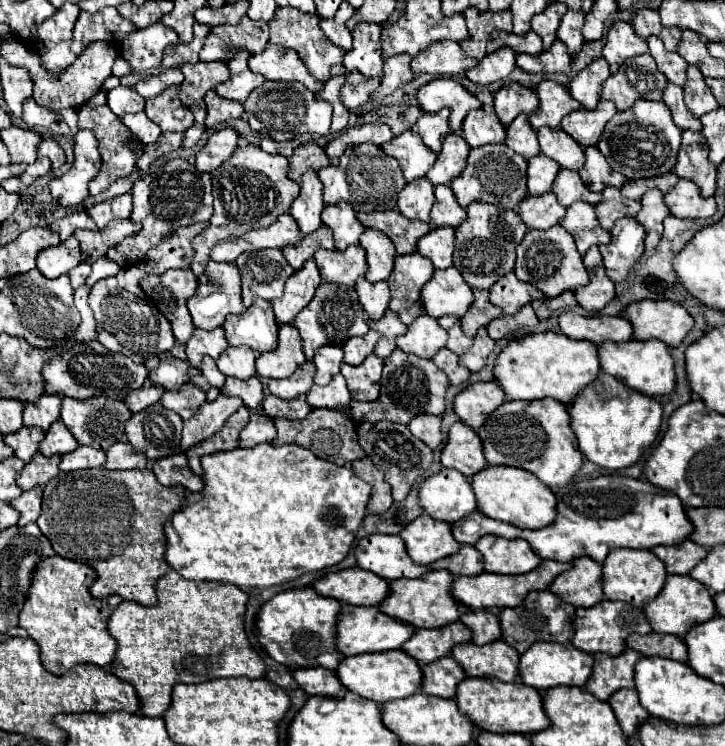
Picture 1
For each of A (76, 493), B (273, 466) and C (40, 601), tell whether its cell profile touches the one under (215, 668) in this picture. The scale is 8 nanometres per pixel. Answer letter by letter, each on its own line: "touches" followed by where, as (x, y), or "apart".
A: touches (154, 590)
B: touches (207, 581)
C: touches (112, 635)

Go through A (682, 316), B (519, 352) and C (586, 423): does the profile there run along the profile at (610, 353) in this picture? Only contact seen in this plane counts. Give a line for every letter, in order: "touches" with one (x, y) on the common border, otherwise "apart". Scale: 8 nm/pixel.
A: touches (653, 338)
B: touches (598, 359)
C: touches (630, 386)

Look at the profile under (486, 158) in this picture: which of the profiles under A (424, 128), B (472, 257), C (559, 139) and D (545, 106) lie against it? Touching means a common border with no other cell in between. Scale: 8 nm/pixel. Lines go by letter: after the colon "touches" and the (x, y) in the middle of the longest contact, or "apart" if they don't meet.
A: apart
B: touches (492, 205)
C: apart
D: apart

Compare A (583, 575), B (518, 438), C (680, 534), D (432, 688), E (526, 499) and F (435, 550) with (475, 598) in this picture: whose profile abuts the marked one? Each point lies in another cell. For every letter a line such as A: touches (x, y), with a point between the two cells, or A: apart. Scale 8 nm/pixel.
A: touches (560, 574)
B: apart
C: touches (556, 560)
D: apart
E: apart
F: apart

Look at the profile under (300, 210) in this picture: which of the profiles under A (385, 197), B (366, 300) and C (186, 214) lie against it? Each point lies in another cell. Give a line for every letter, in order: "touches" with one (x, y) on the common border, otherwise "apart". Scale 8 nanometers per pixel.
A: touches (322, 189)
B: apart
C: apart

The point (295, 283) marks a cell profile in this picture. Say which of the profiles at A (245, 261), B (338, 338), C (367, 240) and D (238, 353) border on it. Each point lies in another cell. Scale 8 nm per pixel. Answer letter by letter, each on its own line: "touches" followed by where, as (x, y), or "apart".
A: touches (284, 288)
B: touches (308, 303)
C: apart
D: apart

